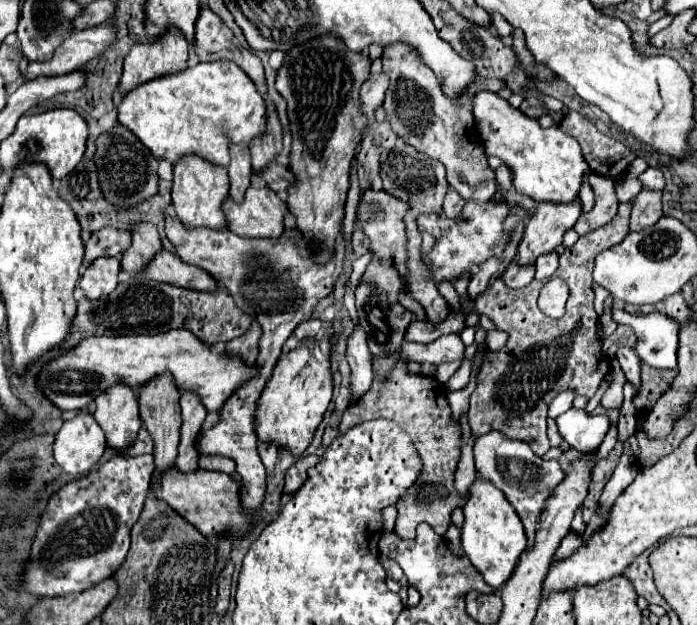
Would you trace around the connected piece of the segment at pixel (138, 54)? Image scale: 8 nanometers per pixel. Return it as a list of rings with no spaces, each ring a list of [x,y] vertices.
[[[170,31],[158,41],[134,45],[124,59],[124,75],[118,85],[118,95],[124,97],[128,85],[144,85],[156,77],[180,73],[188,69],[186,61],[188,41],[180,31]]]

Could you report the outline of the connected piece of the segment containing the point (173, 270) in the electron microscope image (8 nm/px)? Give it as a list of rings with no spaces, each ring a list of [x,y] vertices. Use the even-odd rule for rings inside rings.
[[[162,251],[148,265],[146,277],[160,283],[172,283],[176,287],[186,287],[186,289],[196,289],[206,293],[218,291],[218,283],[210,273],[190,263],[184,263],[176,253],[170,251]]]

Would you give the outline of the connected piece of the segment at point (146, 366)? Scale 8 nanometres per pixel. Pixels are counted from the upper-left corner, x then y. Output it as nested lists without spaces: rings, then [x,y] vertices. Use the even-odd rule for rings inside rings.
[[[182,327],[182,329],[170,329],[166,333],[158,333],[158,335],[120,335],[120,337],[102,335],[102,337],[84,339],[76,349],[72,349],[66,355],[60,355],[52,363],[48,363],[42,369],[38,383],[40,383],[42,393],[62,411],[82,411],[82,409],[86,409],[86,405],[90,401],[94,401],[100,393],[104,393],[112,385],[124,383],[132,389],[140,389],[148,381],[164,375],[164,373],[170,373],[180,391],[196,393],[208,413],[218,413],[224,407],[224,403],[228,401],[228,397],[238,387],[242,387],[246,381],[250,381],[258,371],[260,371],[258,365],[246,365],[240,355],[234,355],[228,351],[222,351],[222,353],[212,351],[210,345],[206,345],[204,341],[200,343],[200,339],[190,329]]]

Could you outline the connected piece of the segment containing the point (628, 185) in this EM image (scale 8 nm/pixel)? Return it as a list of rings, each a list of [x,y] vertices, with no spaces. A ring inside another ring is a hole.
[[[637,178],[623,179],[616,182],[616,196],[619,202],[631,202],[636,195],[642,190],[642,185]]]

